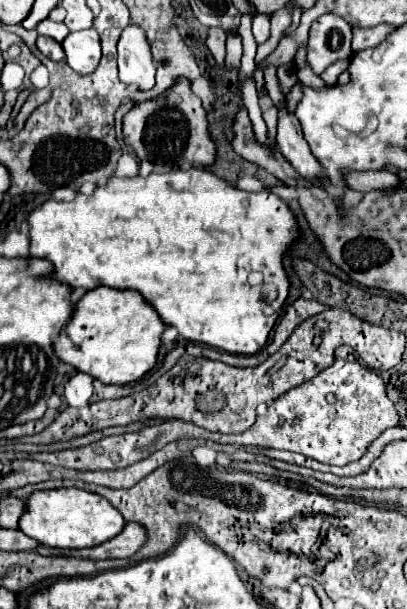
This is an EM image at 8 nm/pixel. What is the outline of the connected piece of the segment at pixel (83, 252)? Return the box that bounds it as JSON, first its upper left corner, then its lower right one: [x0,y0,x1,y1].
[29,166,301,354]

